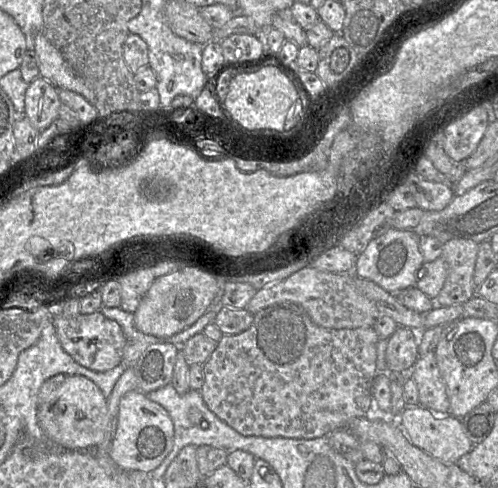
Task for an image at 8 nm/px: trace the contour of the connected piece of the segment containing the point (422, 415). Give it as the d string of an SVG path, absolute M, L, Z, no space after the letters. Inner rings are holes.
M422 406L405 407L401 412L401 425L405 427L409 440L413 445L445 464L457 464L473 447L473 444L463 431L460 418L453 417L450 414L435 414L433 411Z

